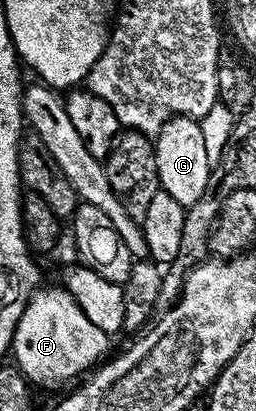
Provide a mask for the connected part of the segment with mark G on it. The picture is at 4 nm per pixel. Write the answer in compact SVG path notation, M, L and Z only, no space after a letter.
M174 114L161 125L156 136L155 163L160 191L171 194L175 202L188 210L192 204L199 202L199 198L205 195L211 184L211 159L204 149L200 123L188 114Z

